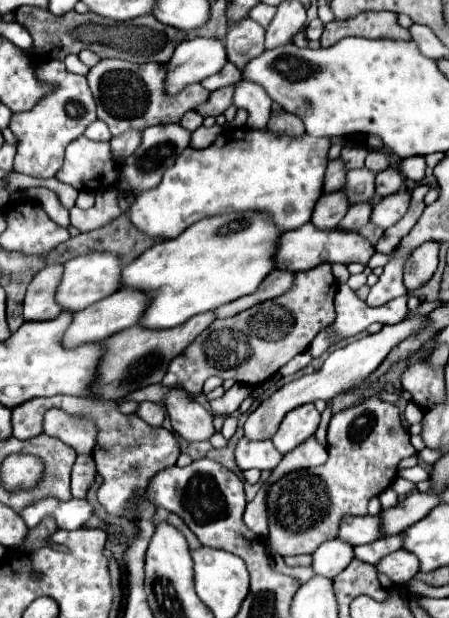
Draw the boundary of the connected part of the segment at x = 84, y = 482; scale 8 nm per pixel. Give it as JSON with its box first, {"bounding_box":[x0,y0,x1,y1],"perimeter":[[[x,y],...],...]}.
{"bounding_box":[72,455,96,499],"perimeter":[[[78,455],[72,467],[72,495],[76,499],[84,499],[94,479],[96,479],[96,463],[92,455]]]}

